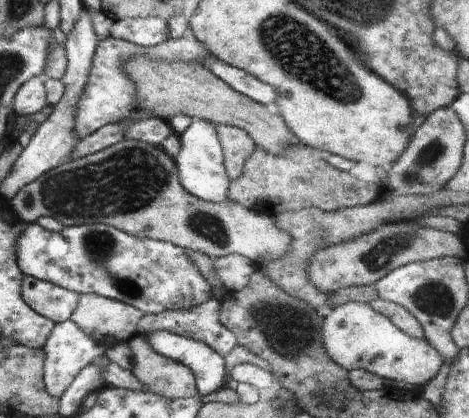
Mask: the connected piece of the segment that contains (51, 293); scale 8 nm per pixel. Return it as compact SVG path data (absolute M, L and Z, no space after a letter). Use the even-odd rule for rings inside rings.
M25 276L21 283L24 303L55 324L70 320L80 294L53 283Z

